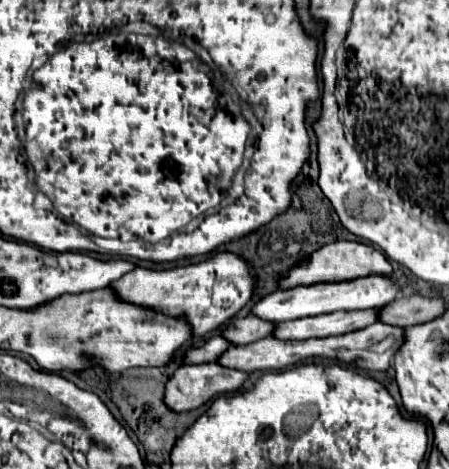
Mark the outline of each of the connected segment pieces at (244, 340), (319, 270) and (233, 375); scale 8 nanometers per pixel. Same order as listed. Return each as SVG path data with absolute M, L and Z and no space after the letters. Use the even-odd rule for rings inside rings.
M247 315L247 317L233 319L231 325L223 331L223 337L233 345L249 345L253 341L273 335L275 327L277 325L273 321L265 321L255 315Z
M335 241L329 243L321 249L317 249L311 257L309 257L309 267L295 267L287 273L285 279L281 279L281 287L289 289L295 285L305 285L305 283L319 283L319 281L347 281L347 279L357 279L357 277L365 277L367 273L385 273L385 275L393 275L393 267L389 263L389 259L375 249L373 245L367 243L357 243L357 241Z
M213 361L213 363L199 363L199 365L183 365L167 381L167 387L165 387L165 403L173 411L191 411L191 409L197 409L203 403L215 399L221 393L239 391L243 387L243 383L245 383L247 377L249 375L245 371L223 367L217 361Z

